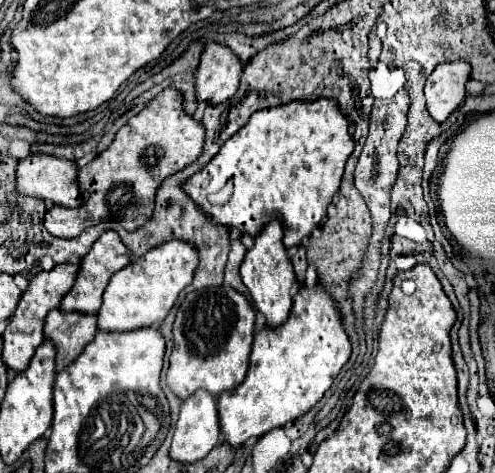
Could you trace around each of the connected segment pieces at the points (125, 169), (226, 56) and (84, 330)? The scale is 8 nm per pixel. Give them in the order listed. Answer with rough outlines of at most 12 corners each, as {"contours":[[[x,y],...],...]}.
{"contours":[[[167,87],[79,169],[89,193],[43,225],[73,239],[135,231],[161,183],[203,153],[203,123]],[[207,43],[195,73],[197,99],[223,103],[243,73],[241,59]],[[49,311],[45,337],[65,369],[95,339],[97,317]]]}

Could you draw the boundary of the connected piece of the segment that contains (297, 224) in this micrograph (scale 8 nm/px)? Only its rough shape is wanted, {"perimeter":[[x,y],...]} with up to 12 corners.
{"perimeter":[[335,99],[251,115],[185,191],[225,227],[325,217],[353,153]]}

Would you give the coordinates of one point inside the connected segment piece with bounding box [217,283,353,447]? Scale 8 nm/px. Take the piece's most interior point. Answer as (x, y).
(291, 367)

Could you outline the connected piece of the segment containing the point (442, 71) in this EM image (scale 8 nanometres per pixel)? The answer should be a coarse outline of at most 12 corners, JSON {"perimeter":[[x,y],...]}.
{"perimeter":[[441,63],[427,77],[429,115],[443,123],[465,99],[471,65]]}

